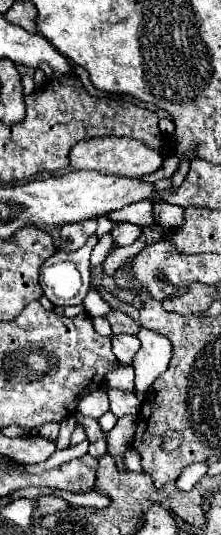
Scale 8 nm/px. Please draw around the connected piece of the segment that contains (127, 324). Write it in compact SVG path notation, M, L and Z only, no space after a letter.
M119 310L107 312L105 318L109 320L115 336L117 336L117 334L137 334L137 332L141 330L141 326L139 326L133 318L129 318L125 312L119 312Z

